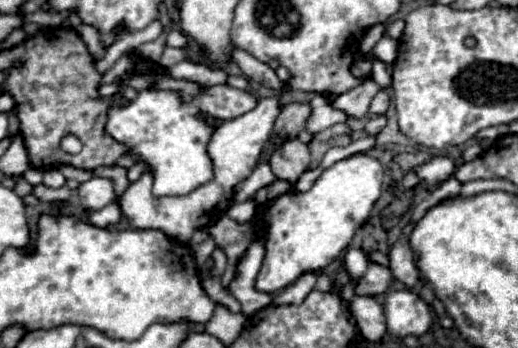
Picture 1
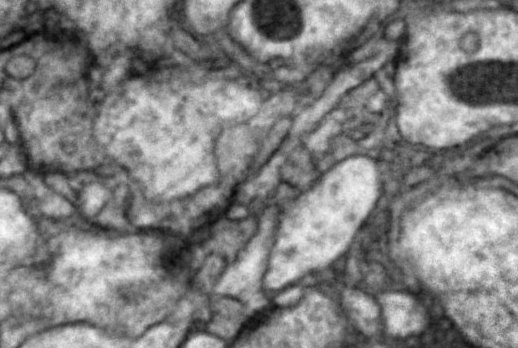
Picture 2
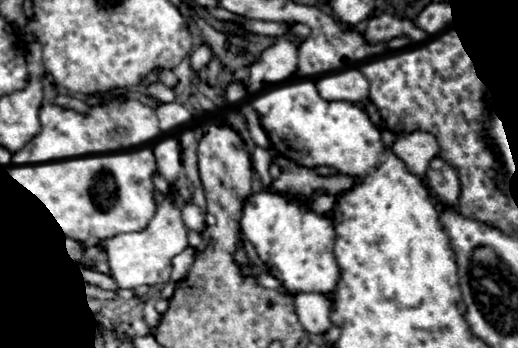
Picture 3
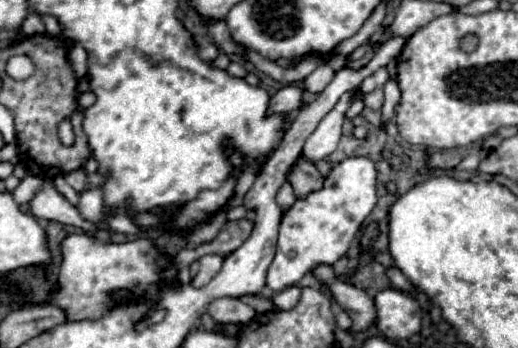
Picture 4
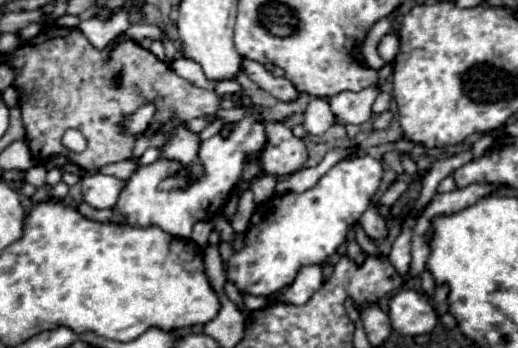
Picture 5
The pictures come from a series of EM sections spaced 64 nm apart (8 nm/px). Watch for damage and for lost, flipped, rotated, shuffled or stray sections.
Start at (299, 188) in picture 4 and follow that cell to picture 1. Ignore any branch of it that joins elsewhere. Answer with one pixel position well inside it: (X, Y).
(292, 161)

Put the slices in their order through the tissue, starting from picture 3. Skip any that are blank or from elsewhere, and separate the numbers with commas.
3, 5, 1, 2, 4

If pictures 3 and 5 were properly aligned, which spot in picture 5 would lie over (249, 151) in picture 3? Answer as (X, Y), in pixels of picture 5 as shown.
(270, 171)

